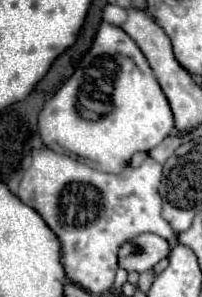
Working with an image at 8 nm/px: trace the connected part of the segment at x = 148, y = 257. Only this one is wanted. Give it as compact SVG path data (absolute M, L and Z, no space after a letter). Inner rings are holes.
M144 233L122 245L118 253L118 263L126 271L142 273L142 271L152 269L168 253L170 253L170 245L166 239L154 233Z

